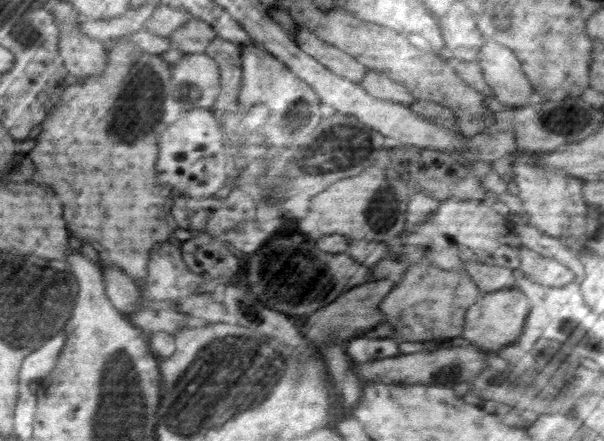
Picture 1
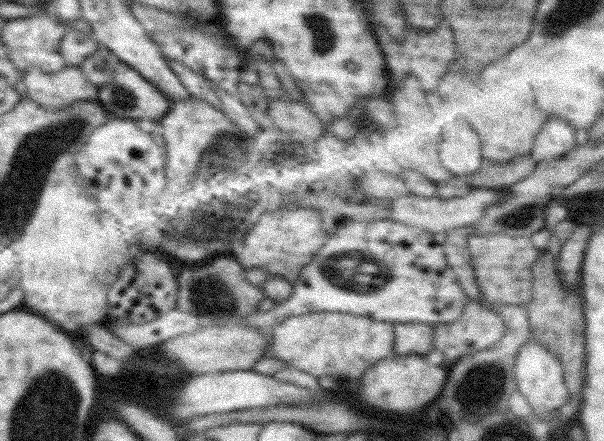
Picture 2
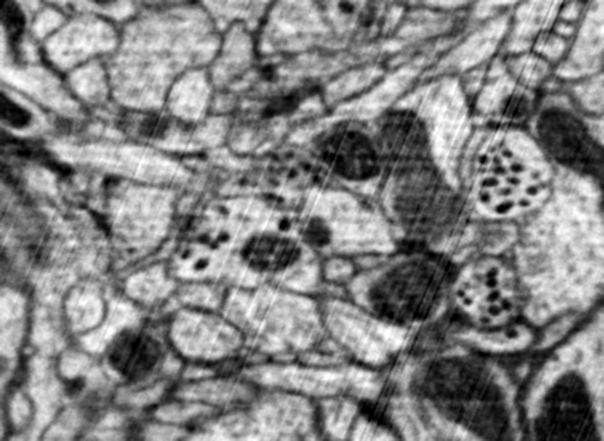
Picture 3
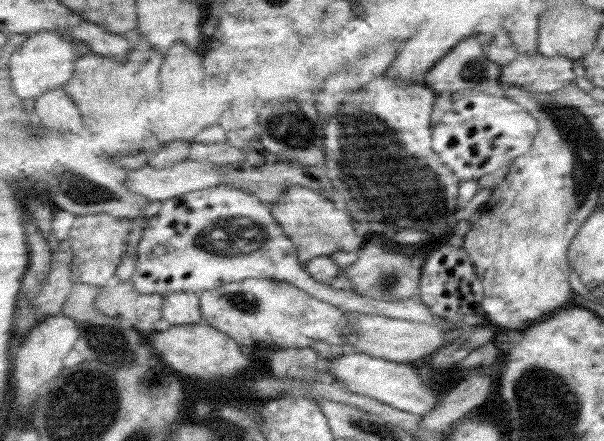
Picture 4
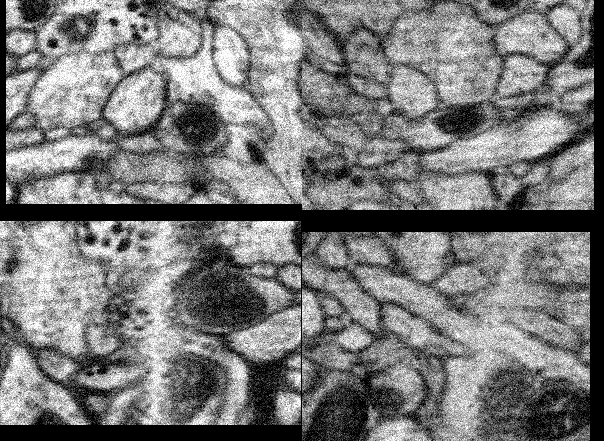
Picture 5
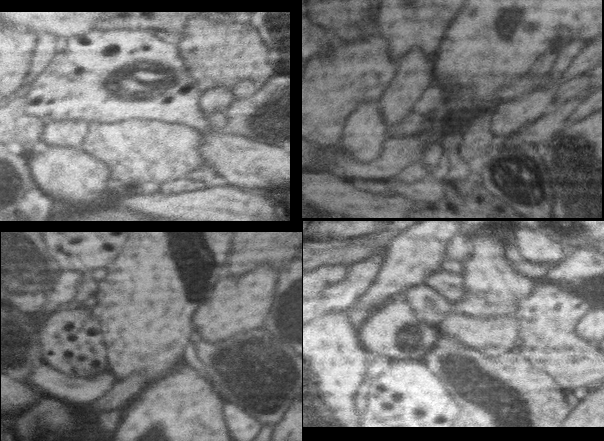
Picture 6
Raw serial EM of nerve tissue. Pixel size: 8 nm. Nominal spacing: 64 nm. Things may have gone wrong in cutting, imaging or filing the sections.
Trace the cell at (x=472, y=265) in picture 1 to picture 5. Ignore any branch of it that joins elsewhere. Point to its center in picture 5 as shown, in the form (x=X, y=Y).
(x=130, y=59)

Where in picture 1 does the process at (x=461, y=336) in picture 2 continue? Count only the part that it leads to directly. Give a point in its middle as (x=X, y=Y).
(x=535, y=268)

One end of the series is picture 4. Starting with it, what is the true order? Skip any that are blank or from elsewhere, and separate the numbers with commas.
4, 2, 6, 3, 5, 1

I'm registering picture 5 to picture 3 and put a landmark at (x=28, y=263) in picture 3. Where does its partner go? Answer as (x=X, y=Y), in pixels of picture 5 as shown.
(x=294, y=26)

